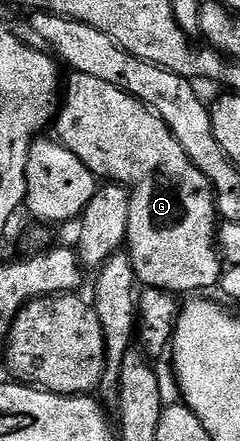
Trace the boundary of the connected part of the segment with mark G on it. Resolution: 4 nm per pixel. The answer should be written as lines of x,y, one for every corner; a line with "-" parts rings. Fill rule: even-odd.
72,72
66,78
66,93
54,118
55,126
55,137
74,152
82,164
86,164
90,173
95,174
97,179
128,189
130,220
126,253
141,287
153,286
177,296
192,296
197,292
208,292
211,286
212,289
219,287
222,259
216,240
216,195
206,176
194,168
190,156
182,152
182,144
178,144
170,128
151,108
142,105
127,90
106,84
106,80
98,80
98,76

